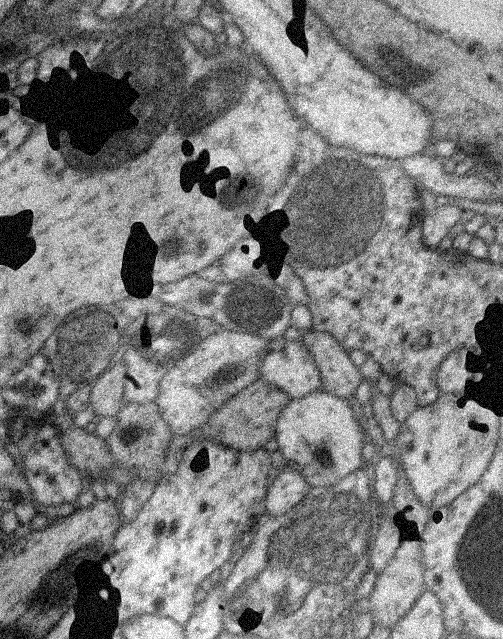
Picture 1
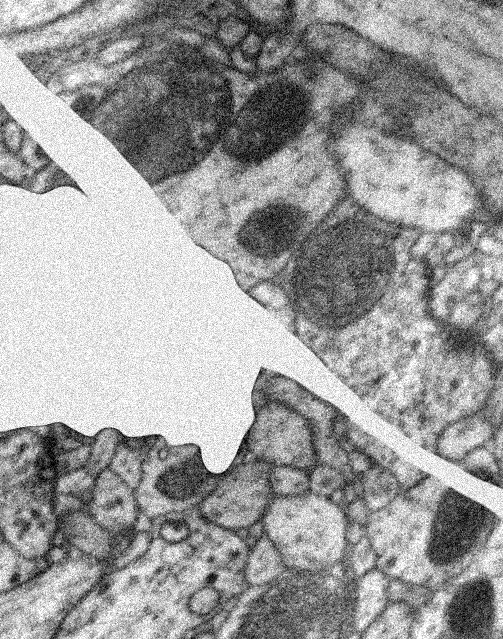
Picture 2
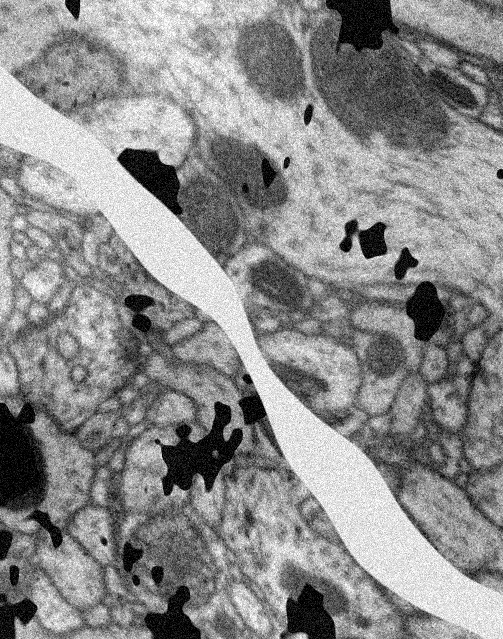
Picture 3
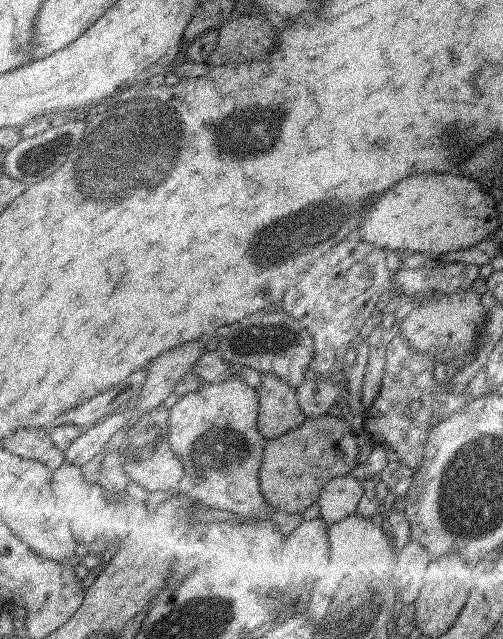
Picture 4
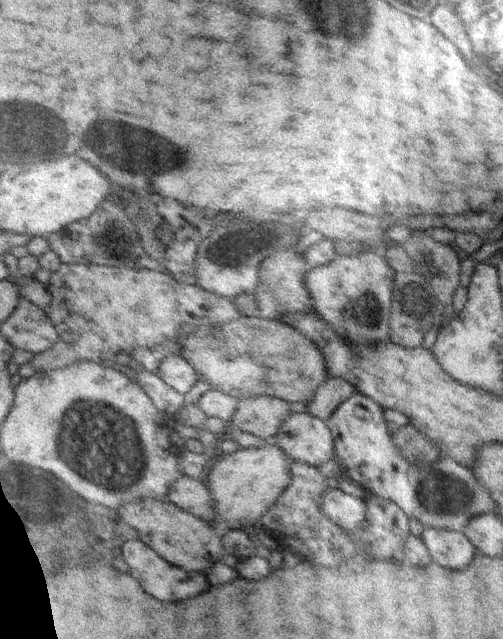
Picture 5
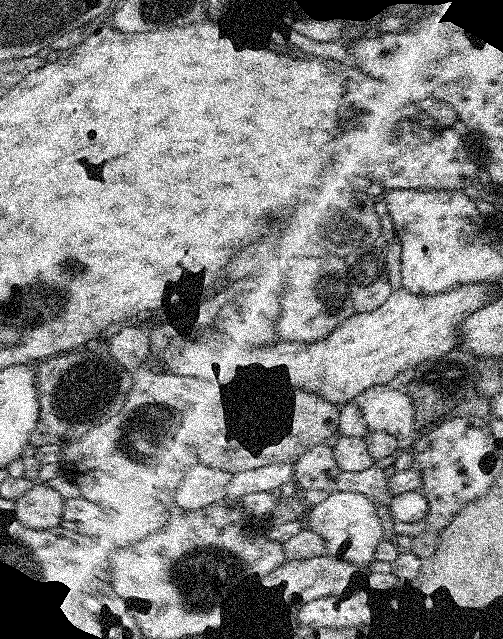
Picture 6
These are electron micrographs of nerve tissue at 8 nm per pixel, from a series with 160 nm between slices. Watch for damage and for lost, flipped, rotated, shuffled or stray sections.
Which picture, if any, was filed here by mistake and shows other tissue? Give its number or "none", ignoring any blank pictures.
none

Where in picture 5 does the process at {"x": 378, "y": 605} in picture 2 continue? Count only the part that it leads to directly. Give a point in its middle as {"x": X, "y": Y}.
{"x": 190, "y": 495}

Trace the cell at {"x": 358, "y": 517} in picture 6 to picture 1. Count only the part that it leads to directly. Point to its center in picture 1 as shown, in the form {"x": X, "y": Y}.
{"x": 320, "y": 434}

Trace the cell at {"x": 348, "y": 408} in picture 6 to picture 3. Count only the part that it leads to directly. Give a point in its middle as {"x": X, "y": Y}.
{"x": 307, "y": 378}

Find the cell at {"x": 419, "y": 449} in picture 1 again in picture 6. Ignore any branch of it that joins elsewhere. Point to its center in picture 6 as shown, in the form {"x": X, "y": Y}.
{"x": 199, "y": 576}

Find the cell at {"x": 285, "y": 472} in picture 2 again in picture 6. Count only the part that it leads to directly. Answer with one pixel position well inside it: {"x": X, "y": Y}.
{"x": 316, "y": 470}

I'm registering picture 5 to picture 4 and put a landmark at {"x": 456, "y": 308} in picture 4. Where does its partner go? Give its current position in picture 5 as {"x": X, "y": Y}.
{"x": 74, "y": 275}

